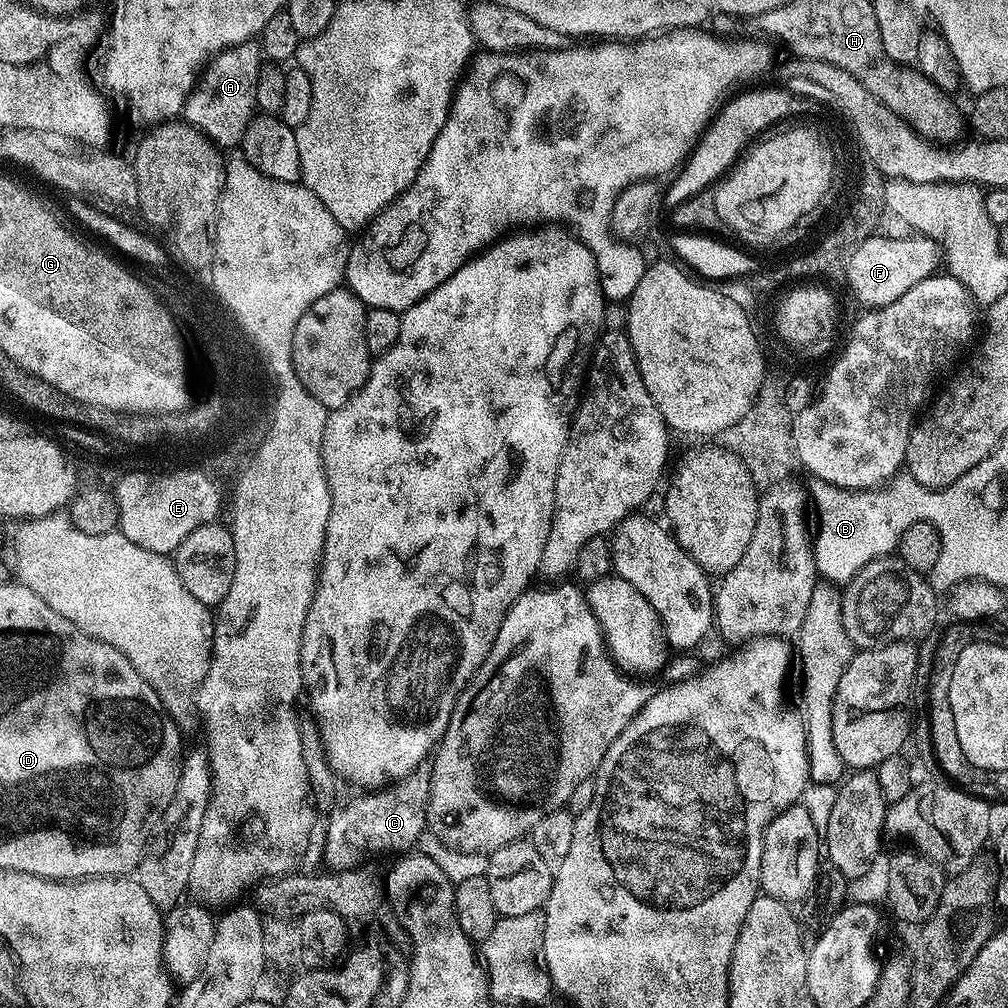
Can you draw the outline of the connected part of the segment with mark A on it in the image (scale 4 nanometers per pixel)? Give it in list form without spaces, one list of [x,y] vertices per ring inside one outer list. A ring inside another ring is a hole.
[[[256,42],[240,44],[237,48],[220,53],[211,61],[203,80],[184,104],[183,119],[221,150],[239,149],[244,143],[244,135],[258,115],[258,84],[262,71],[260,60],[261,45]]]

